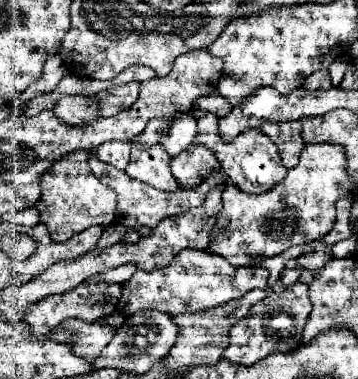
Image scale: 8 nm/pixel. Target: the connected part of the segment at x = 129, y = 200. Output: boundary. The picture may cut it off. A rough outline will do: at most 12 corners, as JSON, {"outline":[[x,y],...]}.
{"outline":[[98,160],[88,166],[118,194],[114,222],[154,228],[200,206],[226,180],[220,168],[200,184],[166,192]]}

